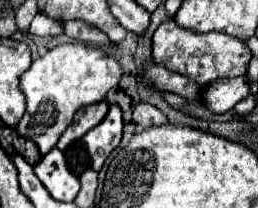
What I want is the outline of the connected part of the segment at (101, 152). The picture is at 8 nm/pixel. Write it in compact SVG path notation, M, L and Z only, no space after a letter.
M110 105L106 119L84 135L84 143L90 155L92 167L96 171L102 169L106 157L120 145L120 137L122 137L122 111L118 105Z

